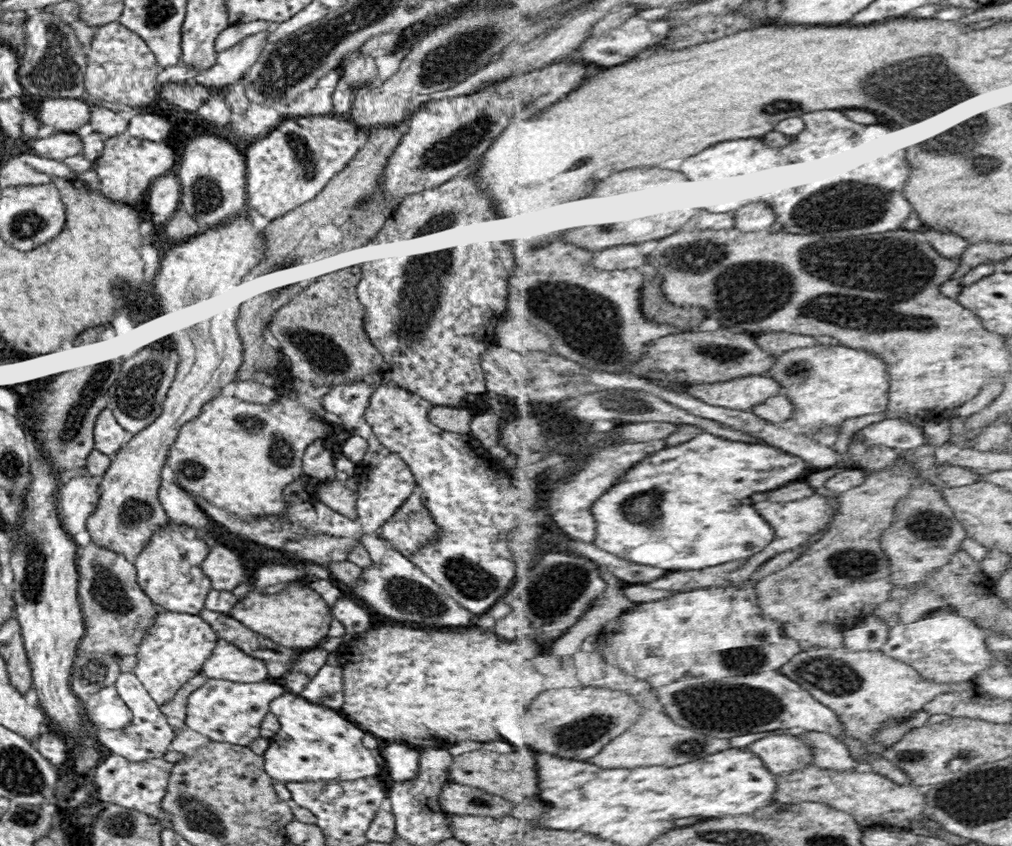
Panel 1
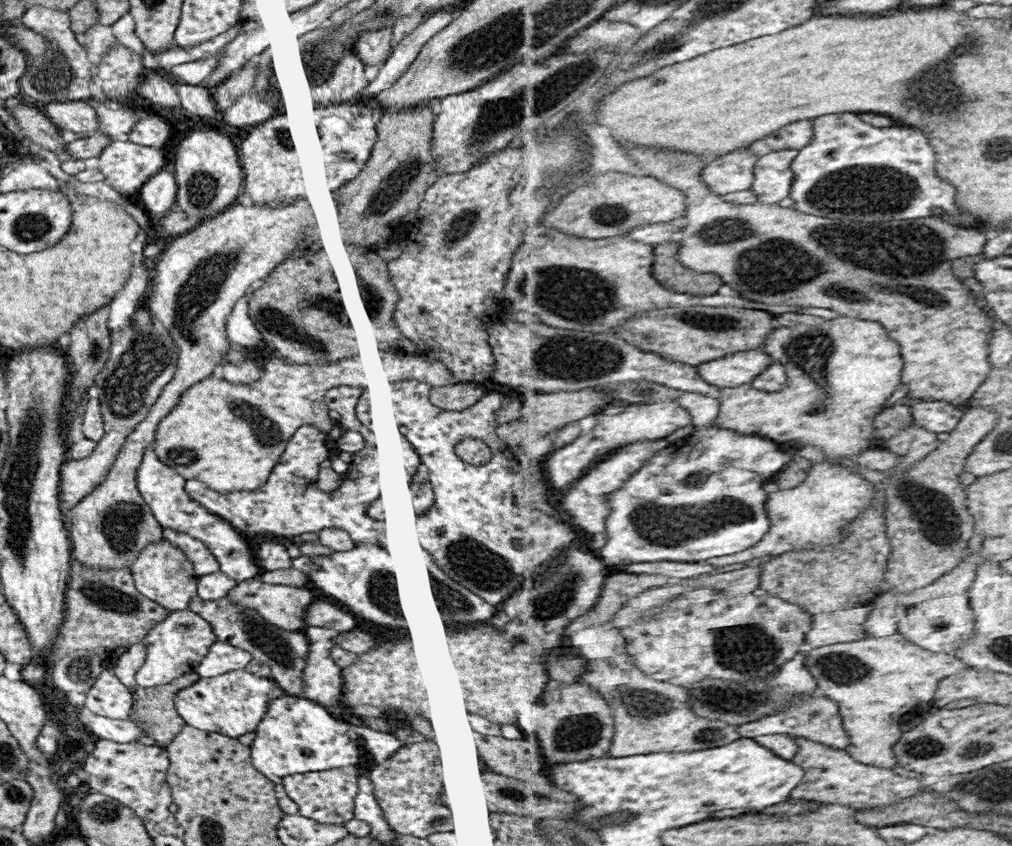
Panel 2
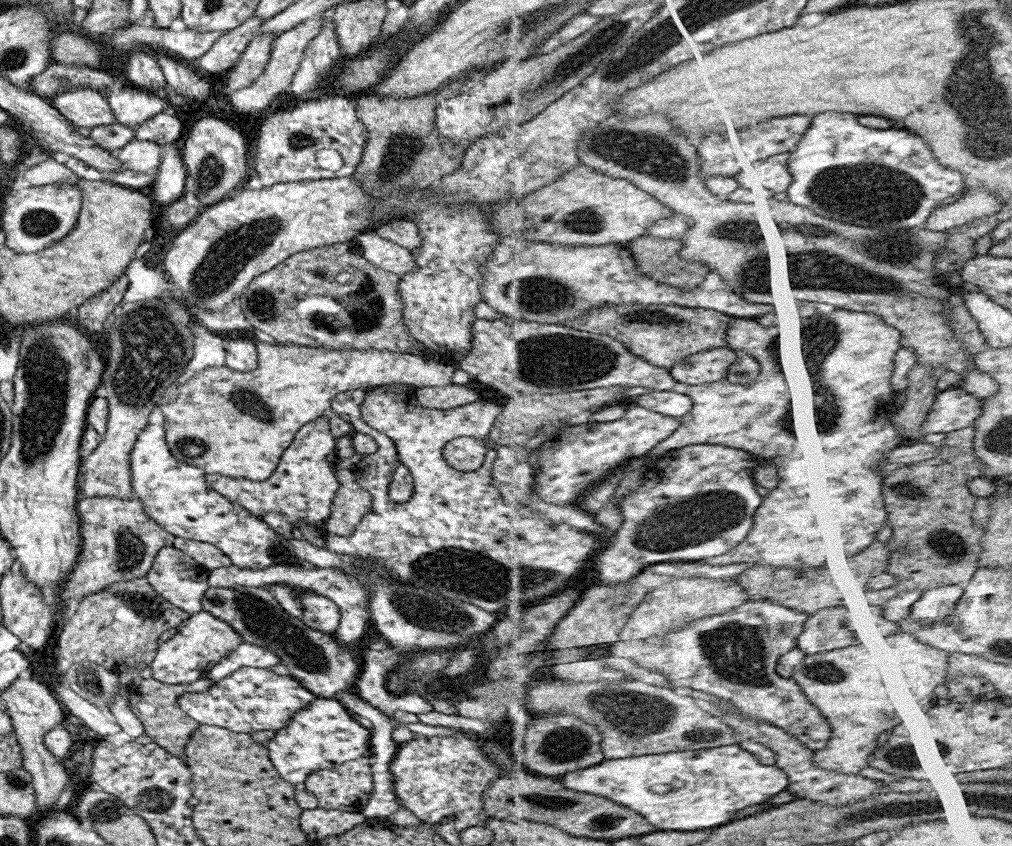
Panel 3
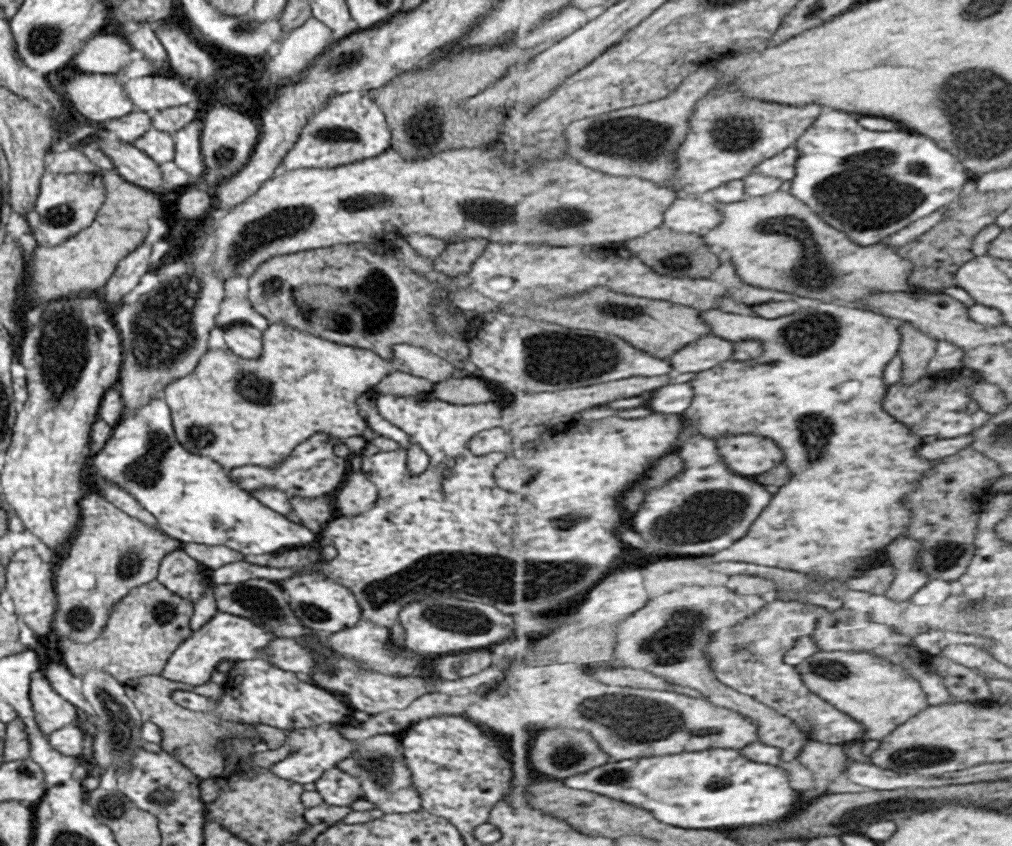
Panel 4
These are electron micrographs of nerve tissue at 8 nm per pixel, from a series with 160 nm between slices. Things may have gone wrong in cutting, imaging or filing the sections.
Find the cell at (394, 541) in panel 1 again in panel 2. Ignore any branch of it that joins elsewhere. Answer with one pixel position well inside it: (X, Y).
(418, 496)

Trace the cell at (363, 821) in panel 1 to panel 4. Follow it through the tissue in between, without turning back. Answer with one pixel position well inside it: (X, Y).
(336, 788)

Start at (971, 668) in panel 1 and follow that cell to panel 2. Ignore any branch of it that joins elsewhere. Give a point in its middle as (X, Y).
(945, 626)

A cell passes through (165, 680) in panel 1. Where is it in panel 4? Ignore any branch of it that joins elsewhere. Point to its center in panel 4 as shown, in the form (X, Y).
(227, 637)

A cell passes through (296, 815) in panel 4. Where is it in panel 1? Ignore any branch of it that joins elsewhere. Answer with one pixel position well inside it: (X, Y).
(219, 800)

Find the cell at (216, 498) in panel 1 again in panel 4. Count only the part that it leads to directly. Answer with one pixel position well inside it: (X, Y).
(239, 412)

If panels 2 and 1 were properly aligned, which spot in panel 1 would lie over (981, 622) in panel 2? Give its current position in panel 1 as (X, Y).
(972, 629)

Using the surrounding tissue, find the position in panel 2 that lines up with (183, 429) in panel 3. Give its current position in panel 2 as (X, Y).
(178, 430)

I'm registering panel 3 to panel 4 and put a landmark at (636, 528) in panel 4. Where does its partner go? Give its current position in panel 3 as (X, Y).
(632, 529)

